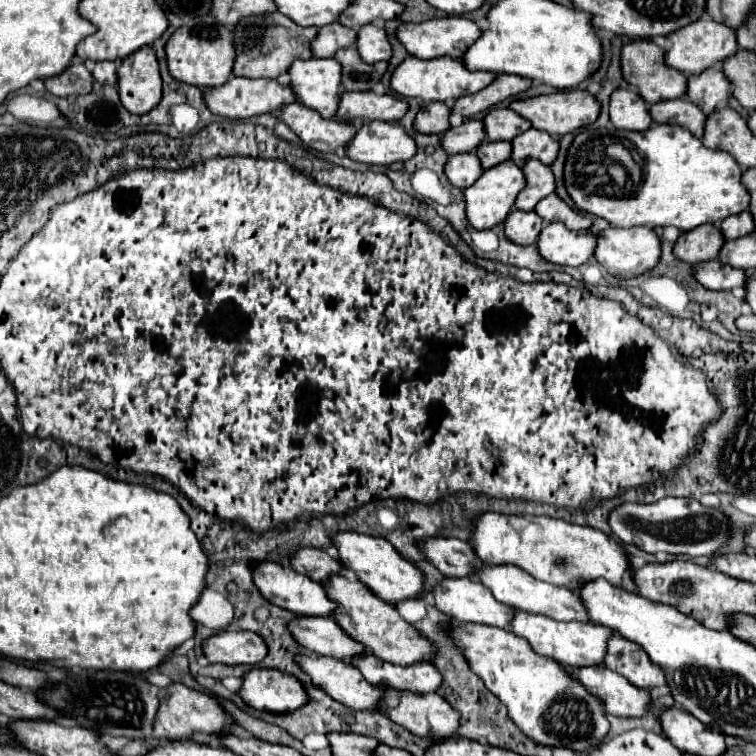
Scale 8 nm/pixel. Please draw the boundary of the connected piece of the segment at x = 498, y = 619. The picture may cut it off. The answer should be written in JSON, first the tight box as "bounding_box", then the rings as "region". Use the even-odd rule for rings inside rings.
{"bounding_box":[436,578,514,628],"region":[[[444,578],[436,590],[436,608],[458,622],[492,624],[508,628],[514,608],[496,602],[476,578]]]}

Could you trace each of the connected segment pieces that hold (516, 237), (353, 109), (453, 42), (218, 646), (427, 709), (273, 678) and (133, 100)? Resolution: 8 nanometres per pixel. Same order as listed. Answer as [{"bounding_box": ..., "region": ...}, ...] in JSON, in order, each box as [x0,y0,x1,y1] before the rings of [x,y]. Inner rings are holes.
[{"bounding_box":[504,210,544,244],"region":[[[514,210],[504,222],[504,234],[516,244],[534,244],[544,220],[536,212]]]},{"bounding_box":[336,92,408,122],"region":[[[342,92],[336,120],[340,122],[358,122],[352,118],[362,118],[366,122],[384,120],[384,122],[398,122],[404,112],[408,110],[406,100],[400,100],[390,94],[374,94],[374,92]]]},{"bounding_box":[396,16,480,60],"region":[[[444,16],[444,18],[436,18],[436,20],[426,20],[426,22],[402,22],[396,30],[396,38],[402,42],[402,46],[408,50],[410,56],[428,60],[428,58],[438,58],[438,56],[452,56],[452,58],[460,58],[466,48],[476,42],[476,38],[480,36],[480,28],[464,18],[464,16]]]},{"bounding_box":[204,630,268,664],"region":[[[224,630],[204,642],[204,656],[212,664],[258,664],[264,654],[268,654],[264,638],[246,630]]]},{"bounding_box":[380,688,460,740],"region":[[[388,688],[384,694],[384,702],[380,702],[380,712],[384,712],[392,722],[404,726],[416,736],[426,736],[432,740],[446,740],[458,736],[456,730],[460,728],[460,712],[452,710],[452,706],[448,706],[448,702],[444,702],[444,698],[440,698],[440,694],[436,692],[418,696],[408,690]]]},{"bounding_box":[240,668,308,712],"region":[[[254,668],[246,672],[240,696],[248,706],[268,712],[298,710],[308,702],[304,684],[298,678],[292,678],[292,674],[280,674],[280,670],[272,668]]]},{"bounding_box":[116,46,162,114],"region":[[[150,46],[124,58],[116,74],[120,100],[130,114],[146,114],[160,102],[162,78],[158,60]]]}]

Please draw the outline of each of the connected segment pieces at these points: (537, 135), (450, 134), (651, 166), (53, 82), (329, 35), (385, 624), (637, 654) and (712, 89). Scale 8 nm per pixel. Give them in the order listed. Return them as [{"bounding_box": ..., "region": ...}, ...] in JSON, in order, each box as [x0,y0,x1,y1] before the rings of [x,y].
[{"bounding_box":[512,128,558,168],"region":[[[536,128],[526,130],[524,134],[512,140],[512,160],[520,160],[520,168],[526,160],[540,160],[544,164],[552,164],[558,152],[558,140],[552,138],[548,132],[540,132]]]},{"bounding_box":[440,120,484,154],"region":[[[464,120],[456,128],[448,128],[440,136],[442,148],[448,154],[458,154],[458,152],[474,152],[476,146],[484,140],[484,128],[480,120]]]},{"bounding_box":[564,124,750,232],"region":[[[652,124],[648,130],[644,132],[632,132],[632,130],[608,130],[608,128],[582,128],[576,138],[572,140],[568,152],[566,152],[566,162],[564,162],[564,184],[566,184],[566,192],[570,194],[570,198],[574,200],[574,204],[578,206],[578,210],[606,218],[612,226],[620,226],[620,228],[630,228],[630,226],[676,226],[684,232],[700,226],[700,224],[708,224],[708,222],[720,222],[730,214],[738,214],[742,210],[748,208],[750,196],[746,192],[746,188],[740,184],[740,174],[742,168],[736,164],[736,160],[730,154],[724,154],[722,150],[708,150],[694,134],[690,134],[686,128],[676,126],[676,124]]]},{"bounding_box":[44,64,92,96],"region":[[[72,64],[62,74],[46,78],[44,86],[54,96],[80,96],[92,90],[92,74],[84,68],[84,64]]]},{"bounding_box":[310,22,356,58],"region":[[[332,22],[328,26],[322,26],[316,34],[316,38],[310,42],[310,50],[316,58],[332,58],[336,50],[352,46],[356,42],[356,32]]]},{"bounding_box":[326,576,432,666],"region":[[[332,576],[326,584],[326,592],[334,602],[338,602],[334,620],[340,624],[340,628],[368,646],[376,658],[400,666],[412,666],[412,662],[432,662],[432,658],[428,658],[428,654],[432,654],[432,642],[428,642],[424,634],[408,624],[392,604],[376,598],[376,594],[372,594],[372,590],[368,590],[368,586],[364,586],[360,580],[348,576]]]},{"bounding_box":[604,636,668,688],"region":[[[612,636],[608,642],[608,654],[604,660],[606,668],[622,674],[638,688],[660,688],[668,686],[666,674],[648,658],[640,644],[628,642],[626,638]]]},{"bounding_box":[686,68,730,114],"region":[[[720,68],[704,70],[704,74],[696,74],[688,78],[686,98],[696,104],[704,114],[710,114],[716,106],[726,104],[730,92],[730,82],[720,72]]]}]

